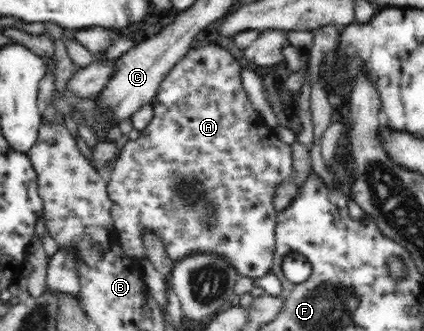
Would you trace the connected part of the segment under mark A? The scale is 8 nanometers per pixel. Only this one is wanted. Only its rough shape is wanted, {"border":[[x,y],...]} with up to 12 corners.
{"border":[[191,47],[107,176],[124,254],[271,272],[291,145]]}

